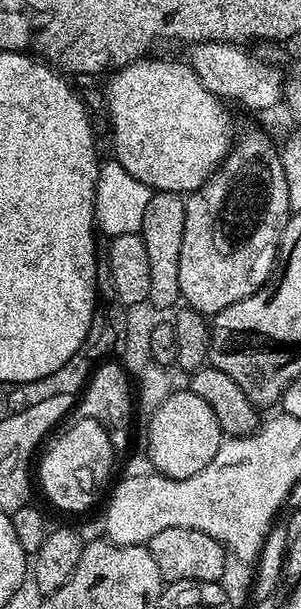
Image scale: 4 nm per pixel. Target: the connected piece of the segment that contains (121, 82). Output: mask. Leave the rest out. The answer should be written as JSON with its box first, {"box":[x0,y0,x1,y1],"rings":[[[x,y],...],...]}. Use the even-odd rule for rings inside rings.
{"box":[107,57,234,196],"rings":[[[152,57],[132,62],[107,79],[108,114],[112,117],[112,138],[116,141],[114,158],[130,176],[134,176],[134,180],[142,180],[142,184],[154,192],[168,190],[171,194],[187,196],[216,173],[220,163],[227,158],[234,145],[232,118],[228,115],[229,107],[198,80],[187,61],[167,62],[164,58]]]}

